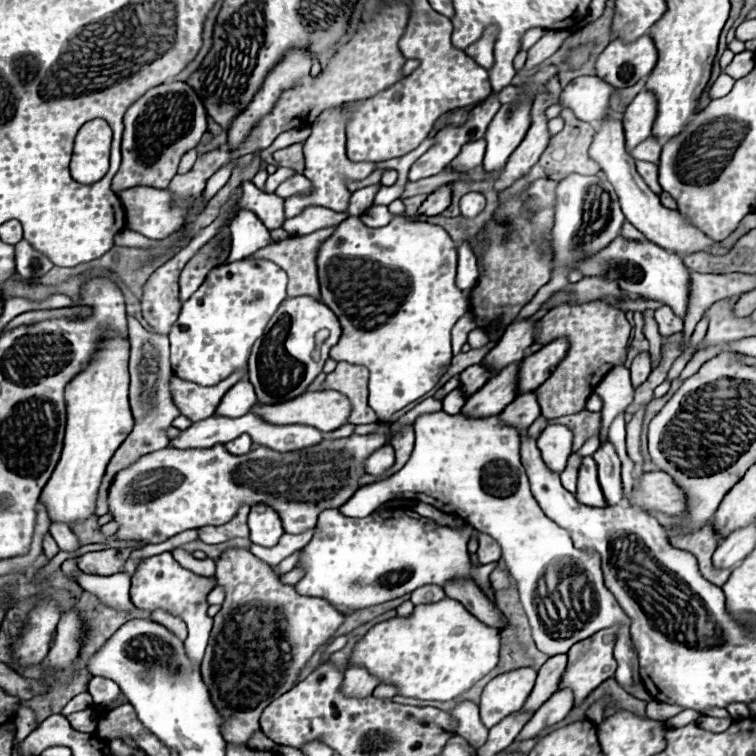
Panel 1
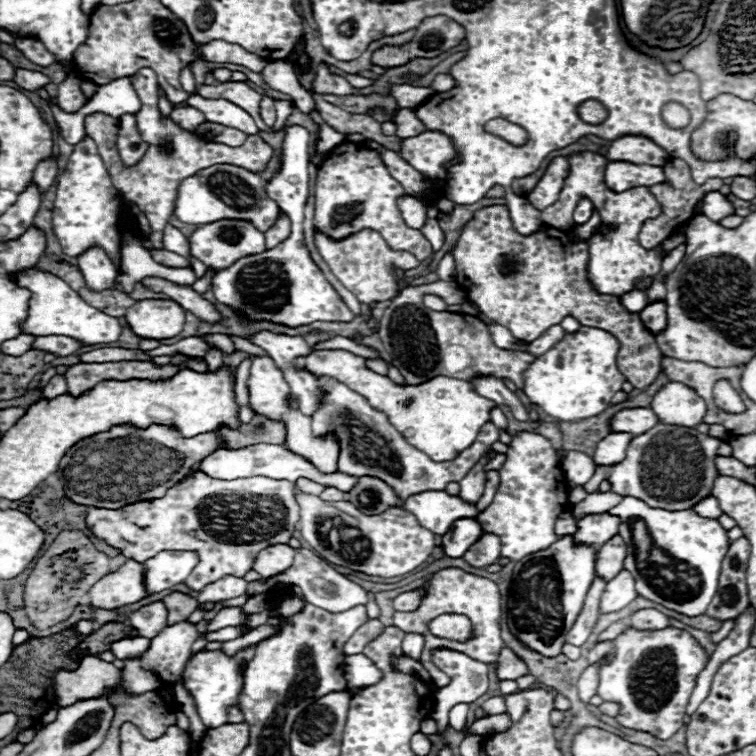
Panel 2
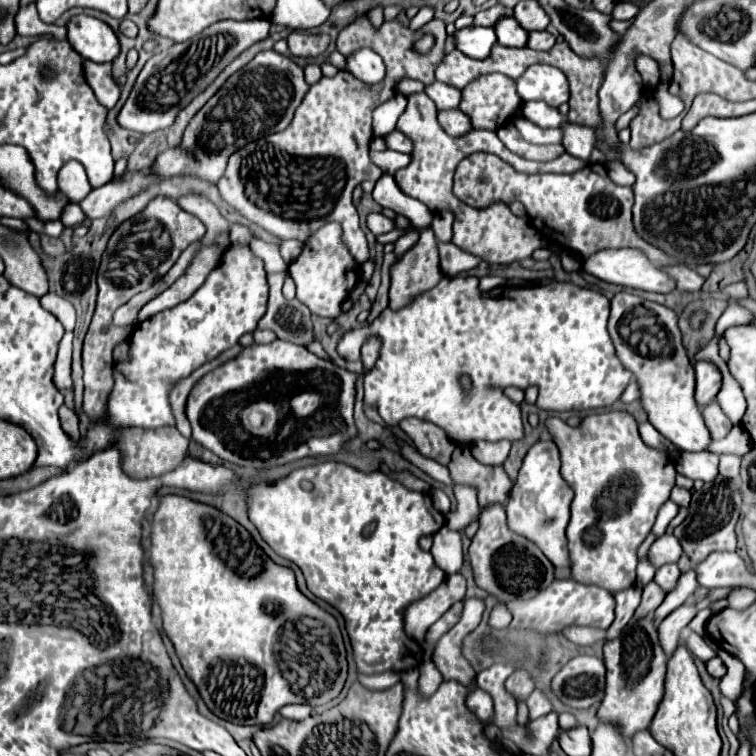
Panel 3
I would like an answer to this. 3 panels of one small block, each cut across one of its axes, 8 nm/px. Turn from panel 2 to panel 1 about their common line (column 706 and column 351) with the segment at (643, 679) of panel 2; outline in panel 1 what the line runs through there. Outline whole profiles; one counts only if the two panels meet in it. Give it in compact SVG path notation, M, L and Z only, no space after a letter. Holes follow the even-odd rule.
M444 598L434 604L420 604L408 618L392 618L376 624L368 634L356 644L350 662L362 664L370 674L380 678L380 684L396 684L400 696L420 698L420 700L452 700L472 688L484 674L488 674L498 664L500 650L500 630L482 624L472 616L458 600Z

